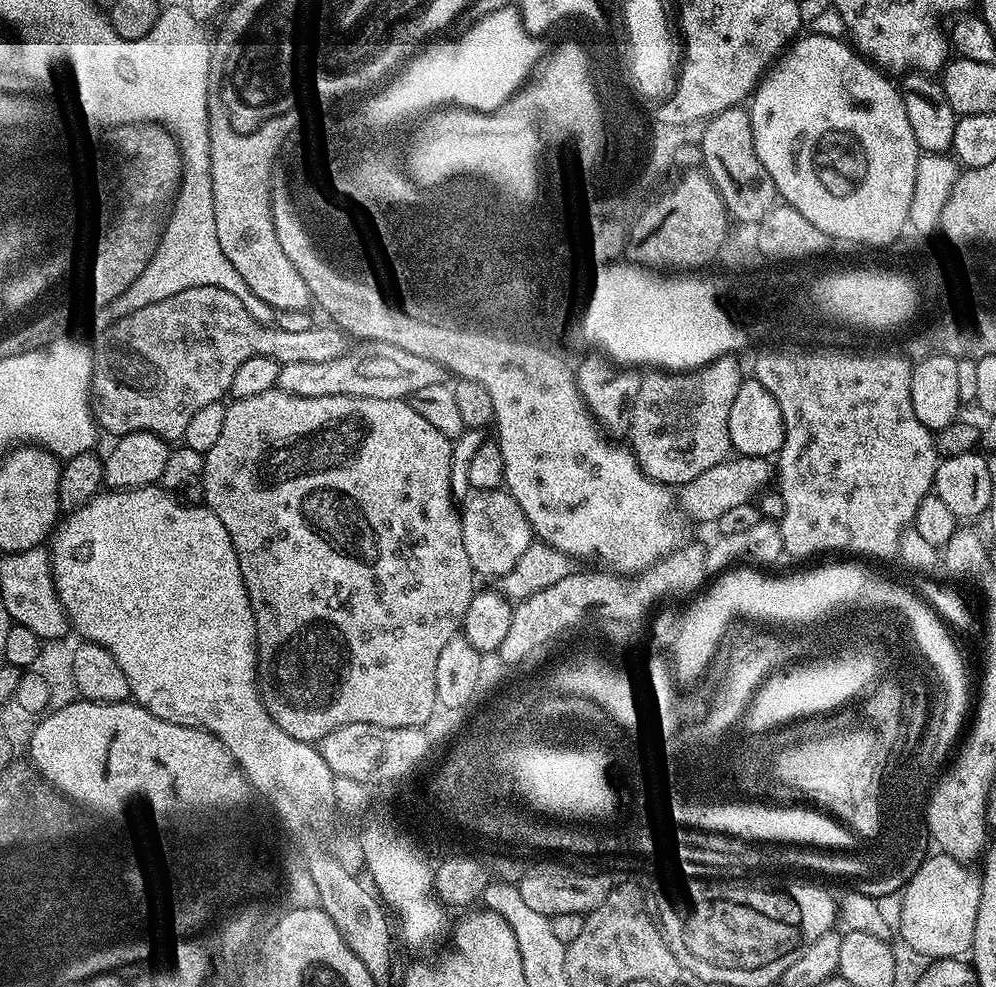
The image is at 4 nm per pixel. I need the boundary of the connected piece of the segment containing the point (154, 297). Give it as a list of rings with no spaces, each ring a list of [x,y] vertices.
[[[207,203],[188,204],[185,208],[176,206],[173,209],[165,233],[162,234],[161,245],[150,259],[146,270],[134,279],[133,284],[121,296],[111,302],[110,308],[121,318],[194,286],[218,286],[222,290],[230,290],[230,294],[238,294],[238,299],[242,306],[246,306],[246,310],[250,310],[250,318],[254,318],[254,322],[267,324],[273,319],[271,316],[274,316],[274,310],[262,302],[262,298],[254,295],[250,286],[242,282],[242,274],[230,266],[230,258],[222,254],[222,246],[218,246],[215,230],[214,210]]]

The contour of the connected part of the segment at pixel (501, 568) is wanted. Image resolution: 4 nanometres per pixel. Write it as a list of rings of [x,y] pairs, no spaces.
[[[500,488],[485,492],[473,491],[463,504],[460,517],[462,542],[466,546],[466,558],[470,558],[473,573],[477,577],[499,578],[514,570],[514,562],[526,554],[526,546],[530,546],[534,539],[530,522],[526,514],[522,514],[522,506],[514,502],[507,490]]]

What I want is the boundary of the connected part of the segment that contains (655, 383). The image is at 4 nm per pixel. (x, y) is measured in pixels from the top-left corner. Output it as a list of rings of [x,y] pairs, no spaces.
[[[729,355],[687,372],[652,370],[641,379],[630,413],[630,447],[651,480],[682,486],[729,455],[730,402],[742,379],[739,366],[732,361]]]

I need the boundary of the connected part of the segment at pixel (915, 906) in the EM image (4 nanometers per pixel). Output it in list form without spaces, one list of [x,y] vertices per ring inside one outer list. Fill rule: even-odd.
[[[943,854],[929,855],[926,860],[921,864],[921,868],[917,870],[917,873],[910,878],[908,885],[904,888],[902,892],[902,897],[904,897],[904,905],[900,908],[900,928],[898,924],[898,936],[900,934],[901,938],[913,948],[920,956],[932,956],[930,957],[933,961],[946,960],[949,958],[960,958],[965,955],[972,947],[972,939],[974,938],[974,922],[978,918],[978,902],[980,901],[980,879],[979,875],[971,872],[969,865],[962,860],[956,860],[953,856],[946,856]]]

